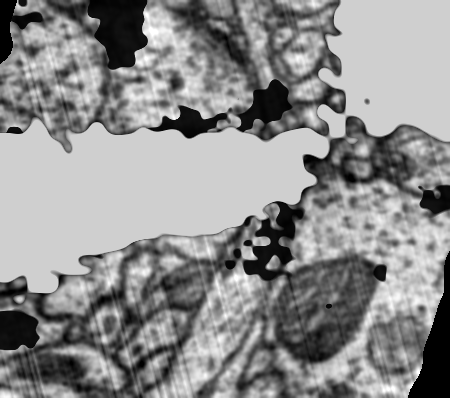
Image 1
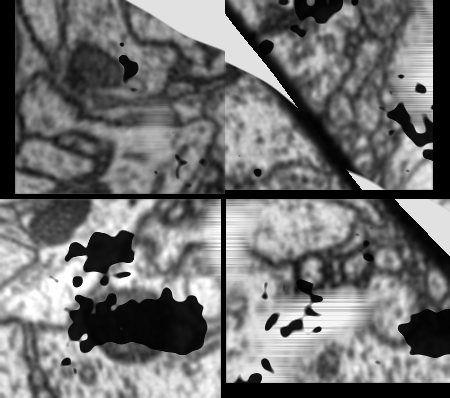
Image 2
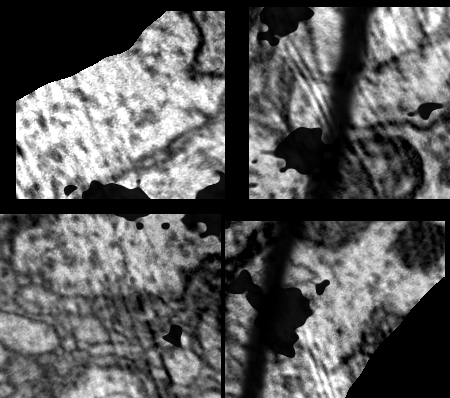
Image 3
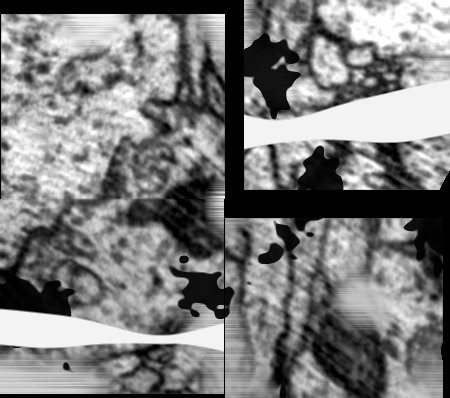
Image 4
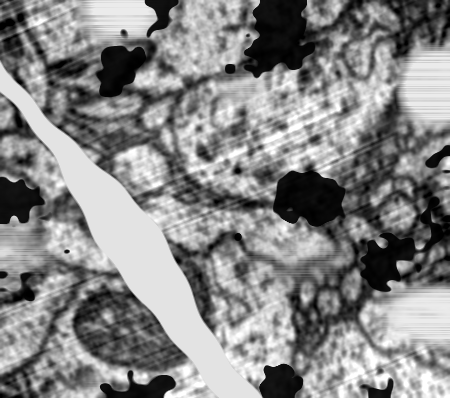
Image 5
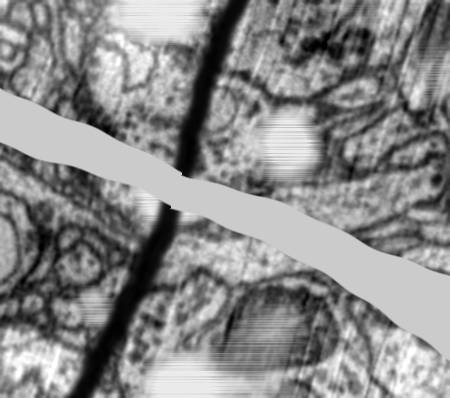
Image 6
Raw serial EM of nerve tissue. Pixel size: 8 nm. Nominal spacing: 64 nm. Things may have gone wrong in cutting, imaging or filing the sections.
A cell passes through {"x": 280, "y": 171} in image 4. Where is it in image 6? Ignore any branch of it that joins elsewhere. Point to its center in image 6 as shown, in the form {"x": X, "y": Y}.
{"x": 112, "y": 285}

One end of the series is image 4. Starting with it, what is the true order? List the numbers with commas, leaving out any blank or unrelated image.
4, 1, 6, 5, 3, 2

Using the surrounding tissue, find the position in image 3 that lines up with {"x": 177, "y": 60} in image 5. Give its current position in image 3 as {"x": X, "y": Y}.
{"x": 198, "y": 94}

